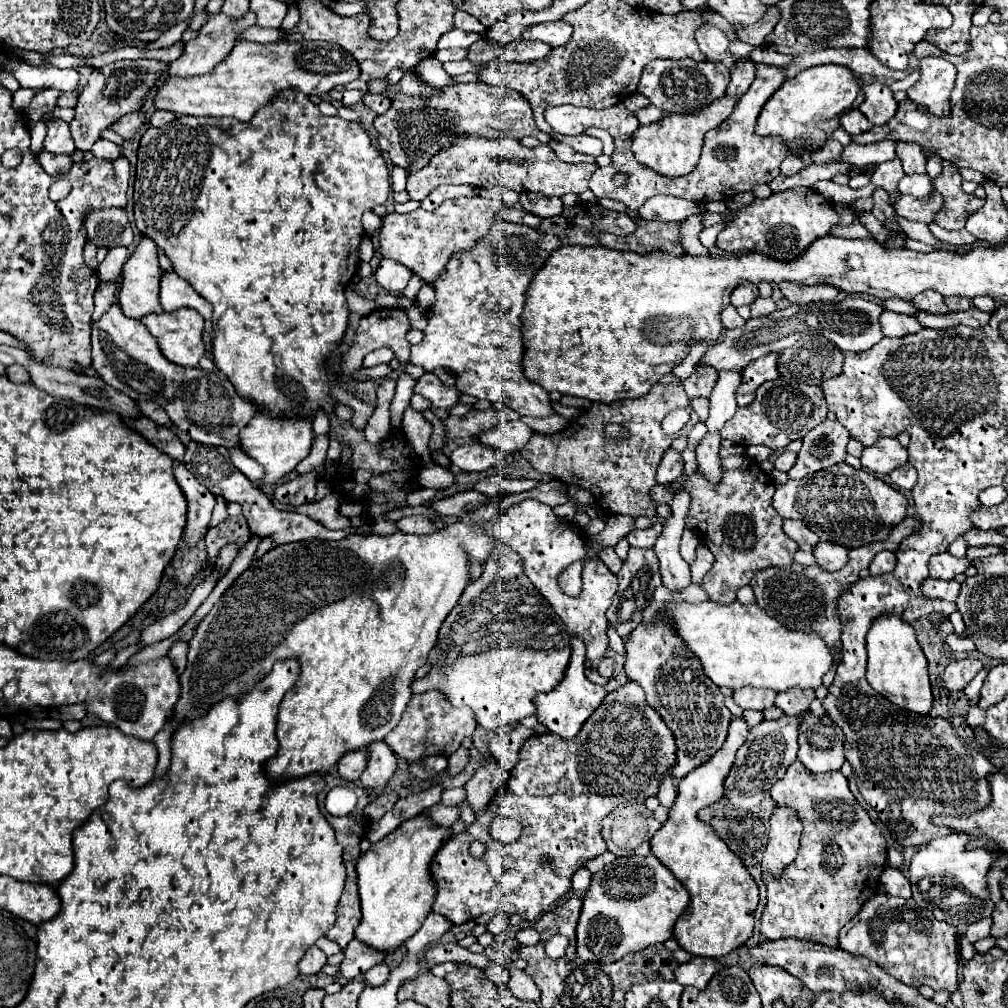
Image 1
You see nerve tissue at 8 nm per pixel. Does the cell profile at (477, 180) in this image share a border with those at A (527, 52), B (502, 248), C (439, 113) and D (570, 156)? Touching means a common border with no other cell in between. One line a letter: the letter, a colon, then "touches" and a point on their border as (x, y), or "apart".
A: apart
B: apart
C: touches (464, 134)
D: touches (565, 161)

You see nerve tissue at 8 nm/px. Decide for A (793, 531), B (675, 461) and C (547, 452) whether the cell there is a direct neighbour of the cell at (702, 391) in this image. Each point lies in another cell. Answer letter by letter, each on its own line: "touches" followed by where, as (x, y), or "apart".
A: apart
B: apart
C: touches (685, 391)

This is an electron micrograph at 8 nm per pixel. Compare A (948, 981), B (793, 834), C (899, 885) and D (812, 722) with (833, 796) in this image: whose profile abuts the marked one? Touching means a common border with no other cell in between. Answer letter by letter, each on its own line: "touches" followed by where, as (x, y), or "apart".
A: touches (853, 917)
B: touches (799, 841)
C: touches (881, 873)
D: touches (811, 771)

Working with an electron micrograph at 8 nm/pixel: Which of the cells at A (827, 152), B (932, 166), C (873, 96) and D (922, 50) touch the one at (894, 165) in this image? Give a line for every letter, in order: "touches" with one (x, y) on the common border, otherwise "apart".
A: apart
B: apart
C: apart
D: apart

